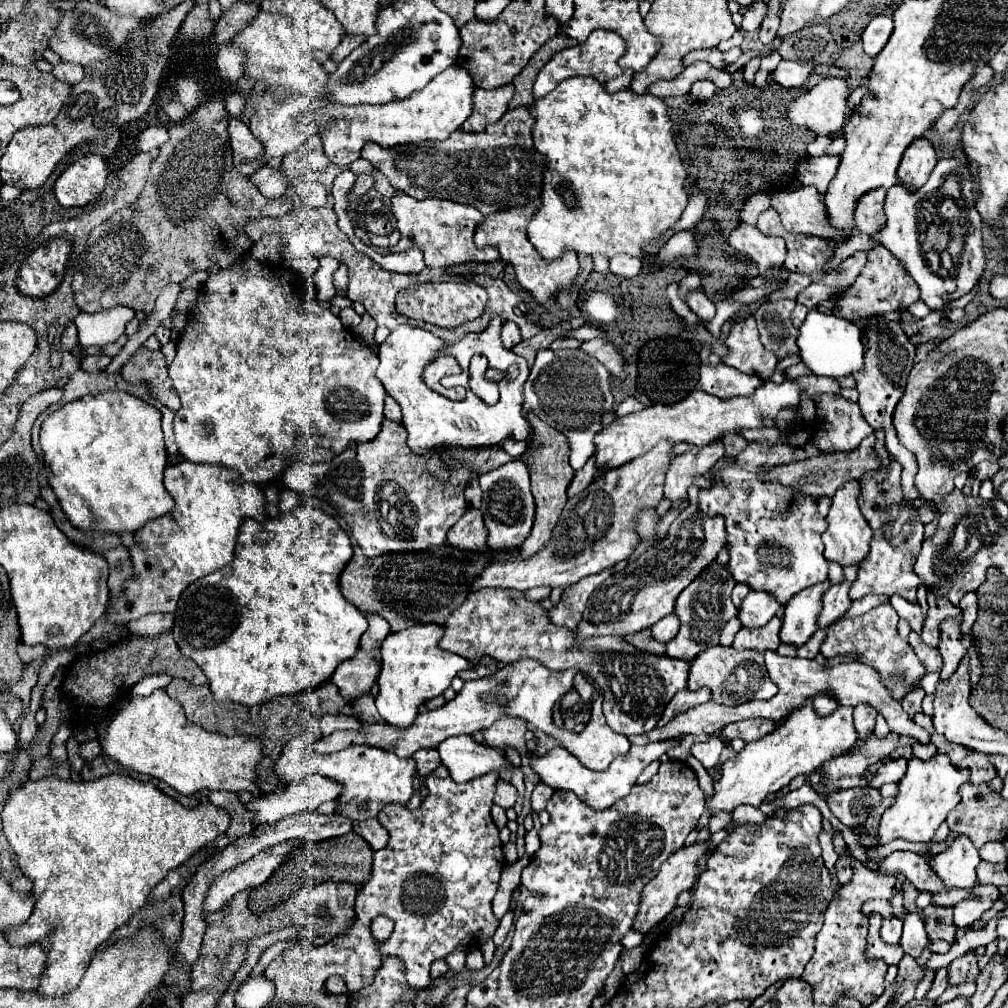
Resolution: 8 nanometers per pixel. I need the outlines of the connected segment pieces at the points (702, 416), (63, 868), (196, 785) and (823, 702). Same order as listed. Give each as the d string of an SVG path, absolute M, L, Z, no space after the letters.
M802 375L802 377L796 377L796 379L788 379L784 377L782 383L774 383L774 381L764 381L756 391L754 395L750 397L734 397L734 399L720 399L716 395L710 395L702 389L694 389L686 399L682 399L680 403L674 403L674 405L662 405L662 403L656 403L656 405L650 405L638 413L630 413L626 417L620 417L616 419L608 429L600 431L594 439L594 445L596 445L596 465L602 467L618 467L622 463L628 463L644 453L648 453L658 441L662 439L670 439L674 443L680 443L680 441L688 441L688 443L694 443L698 447L704 447L704 445L710 445L710 443L716 443L720 441L724 435L728 433L740 433L742 429L760 429L764 427L764 421L776 421L778 413L788 409L788 411L798 411L800 409L800 401L802 401L802 395L810 397L812 401L818 397L818 395L838 395L840 393L840 383L834 379L834 377L816 377L816 375Z
M48 775L40 781L26 781L18 787L4 805L2 825L4 835L16 853L18 867L34 881L32 891L36 905L26 923L8 929L4 935L12 945L38 943L46 951L48 961L40 979L38 995L54 999L76 989L98 945L108 941L118 927L144 907L150 891L170 871L184 865L194 853L224 833L228 823L228 813L212 803L188 809L164 795L152 783L128 775L108 775L96 781L66 781Z
M162 689L154 691L150 697L132 697L128 705L108 721L108 727L100 737L100 747L104 755L120 765L162 779L182 795L194 795L202 789L246 789L254 797L260 795L256 765L262 761L262 741L240 735L226 737L188 723L182 705Z
M818 693L814 699L814 708L818 715L829 715L838 708L838 703L824 693Z

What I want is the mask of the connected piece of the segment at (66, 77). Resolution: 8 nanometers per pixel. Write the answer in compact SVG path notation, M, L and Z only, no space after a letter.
M66 61L56 63L54 69L52 69L52 73L54 73L54 77L58 77L58 79L62 79L66 83L78 83L84 77L82 65L78 65L78 63L66 63Z

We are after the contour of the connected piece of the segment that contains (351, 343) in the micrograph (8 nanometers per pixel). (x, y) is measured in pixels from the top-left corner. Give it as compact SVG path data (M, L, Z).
M244 253L242 259L238 257L228 269L220 269L218 273L210 275L208 281L200 287L200 295L188 315L186 329L176 345L176 351L178 351L176 359L168 367L170 379L174 381L174 387L182 401L182 407L176 411L176 417L174 417L174 437L176 437L176 445L178 445L180 453L184 455L186 461L198 463L198 465L222 465L226 469L236 471L240 475L238 477L240 481L252 481L252 483L260 485L260 483L266 483L266 481L278 477L286 469L288 461L294 455L302 455L302 453L308 453L318 447L330 447L334 453L342 453L350 443L370 441L370 439L374 439L374 435L378 435L380 423L384 419L382 411L384 411L386 391L376 377L376 369L378 369L376 351L360 345L358 339L354 337L354 333L348 331L330 309L316 305L316 311L310 311L302 303L302 299L296 295L292 279L294 279L292 271L266 265L262 261L252 259L248 253Z

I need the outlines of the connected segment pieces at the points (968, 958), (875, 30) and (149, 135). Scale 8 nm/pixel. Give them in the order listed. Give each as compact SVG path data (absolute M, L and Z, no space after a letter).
M970 951L966 955L962 955L960 959L954 959L948 967L948 985L950 987L958 987L962 983L968 981L976 981L980 969L978 969L978 959L976 955Z
M880 15L880 17L874 17L868 27L864 29L862 33L862 43L864 43L864 51L870 55L870 57L876 57L884 45L888 43L890 35L894 31L894 21L892 17L886 17L886 15Z
M148 127L142 131L138 139L138 149L140 151L150 151L154 147L162 147L168 141L168 129L166 127Z

